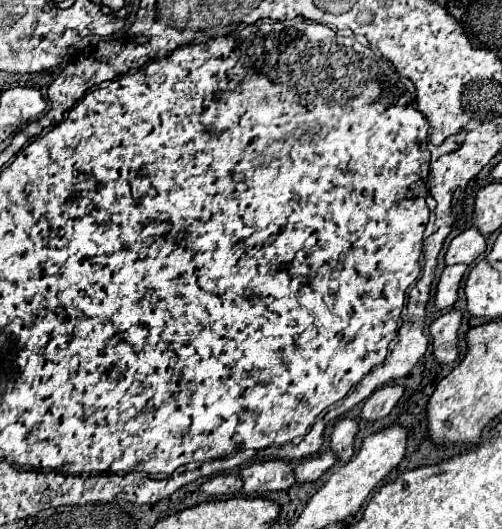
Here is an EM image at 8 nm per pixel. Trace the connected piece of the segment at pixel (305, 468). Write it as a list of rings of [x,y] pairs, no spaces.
[[[326,451],[318,457],[312,459],[304,459],[298,465],[294,465],[294,473],[296,473],[296,481],[298,483],[306,483],[306,481],[316,481],[318,477],[322,477],[322,473],[326,473],[332,465],[336,463],[336,457],[332,451]]]

